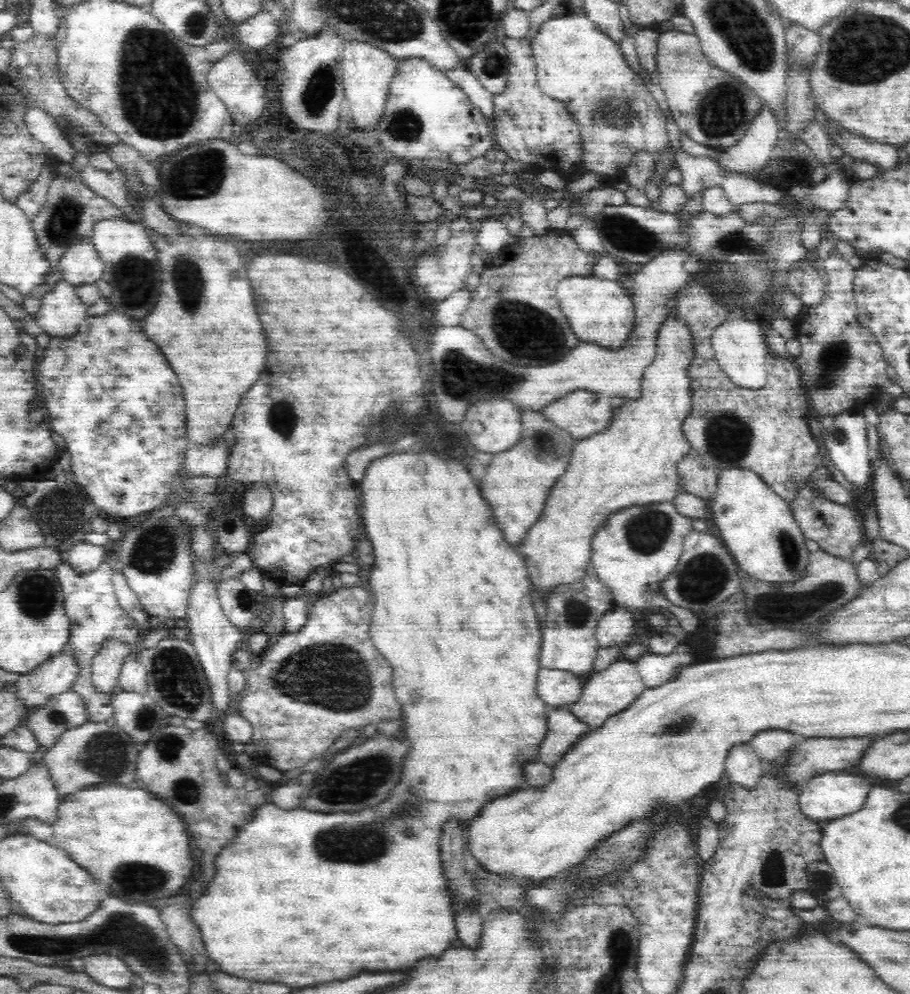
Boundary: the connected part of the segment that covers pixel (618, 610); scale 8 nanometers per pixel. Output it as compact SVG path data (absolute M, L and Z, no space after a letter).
M616 605L599 620L595 630L596 650L623 648L632 638L633 624L631 611Z

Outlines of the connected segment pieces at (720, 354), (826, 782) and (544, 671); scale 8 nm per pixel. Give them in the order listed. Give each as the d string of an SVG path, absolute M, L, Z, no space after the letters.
M738 309L738 314L730 315L730 318L726 316L722 322L718 322L712 328L710 342L717 356L718 363L720 363L722 370L726 372L726 375L742 386L754 387L764 384L764 381L766 381L764 352L766 352L768 344L758 323L758 318L748 320L748 318L740 316Z
M827 771L813 775L798 787L800 812L819 823L844 816L844 814L858 810L862 806L864 798L872 790L872 786L874 784L868 778L854 776L854 774L844 774L844 772Z
M540 666L534 688L548 708L562 708L580 696L584 681L572 673Z

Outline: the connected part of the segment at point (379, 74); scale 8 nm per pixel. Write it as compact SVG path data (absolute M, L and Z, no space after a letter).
M346 39L343 44L339 68L342 70L345 102L349 107L349 114L353 118L354 125L368 130L376 124L380 116L398 58L384 47L376 46L374 42L364 41L364 39Z

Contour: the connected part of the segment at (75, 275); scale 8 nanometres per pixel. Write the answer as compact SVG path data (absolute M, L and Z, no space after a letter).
M80 242L62 260L63 278L76 286L96 286L103 278L103 263L91 242Z

